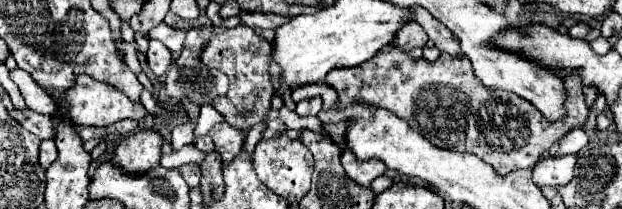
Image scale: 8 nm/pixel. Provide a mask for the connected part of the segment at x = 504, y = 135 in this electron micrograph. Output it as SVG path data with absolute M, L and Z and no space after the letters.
M385 48L373 60L357 68L335 68L325 76L325 84L339 94L339 110L353 102L385 108L403 118L415 132L443 150L471 152L489 162L497 170L497 158L539 158L573 128L585 128L589 108L581 92L581 80L573 74L563 78L567 88L567 116L557 122L547 122L533 104L509 92L485 88L471 70L469 60L441 54L435 62L409 58L401 50Z

